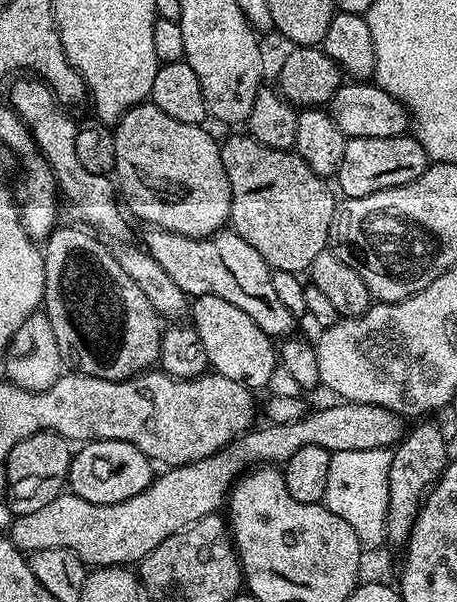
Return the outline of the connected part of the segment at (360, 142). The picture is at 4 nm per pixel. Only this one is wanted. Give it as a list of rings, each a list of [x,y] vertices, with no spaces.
[[[414,136],[397,138],[348,138],[345,144],[345,156],[341,164],[337,181],[343,198],[360,198],[373,192],[397,188],[417,180],[429,165],[425,148]]]

